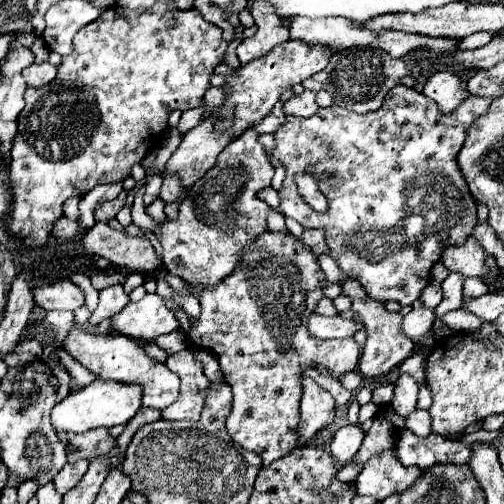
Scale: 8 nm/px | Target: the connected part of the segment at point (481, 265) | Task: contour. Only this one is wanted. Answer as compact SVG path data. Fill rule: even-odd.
M468 237L464 245L446 249L442 255L442 263L448 271L460 273L466 279L468 277L480 277L480 279L500 279L500 271L490 271L486 265L486 251L476 243L474 237Z

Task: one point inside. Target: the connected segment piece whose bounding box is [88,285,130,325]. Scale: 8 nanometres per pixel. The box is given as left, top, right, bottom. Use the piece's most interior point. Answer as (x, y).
(112, 299)

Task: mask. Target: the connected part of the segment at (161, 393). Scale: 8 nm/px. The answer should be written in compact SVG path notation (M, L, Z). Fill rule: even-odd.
M78 325L70 331L70 335L64 341L64 349L80 361L86 369L90 369L96 377L102 379L114 379L114 381L128 381L128 383L140 383L142 385L142 405L162 411L170 403L176 401L180 391L180 377L172 373L164 363L152 359L146 355L144 347L130 337L124 335L110 335L110 333L84 333Z

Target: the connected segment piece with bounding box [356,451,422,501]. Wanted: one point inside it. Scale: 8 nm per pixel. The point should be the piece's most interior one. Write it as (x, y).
(382, 476)

